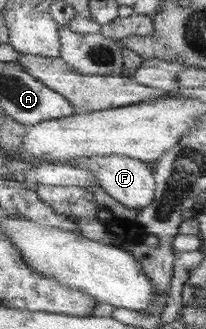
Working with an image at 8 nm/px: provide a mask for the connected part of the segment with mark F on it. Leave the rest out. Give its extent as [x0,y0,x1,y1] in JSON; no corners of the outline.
[68,155,157,210]

